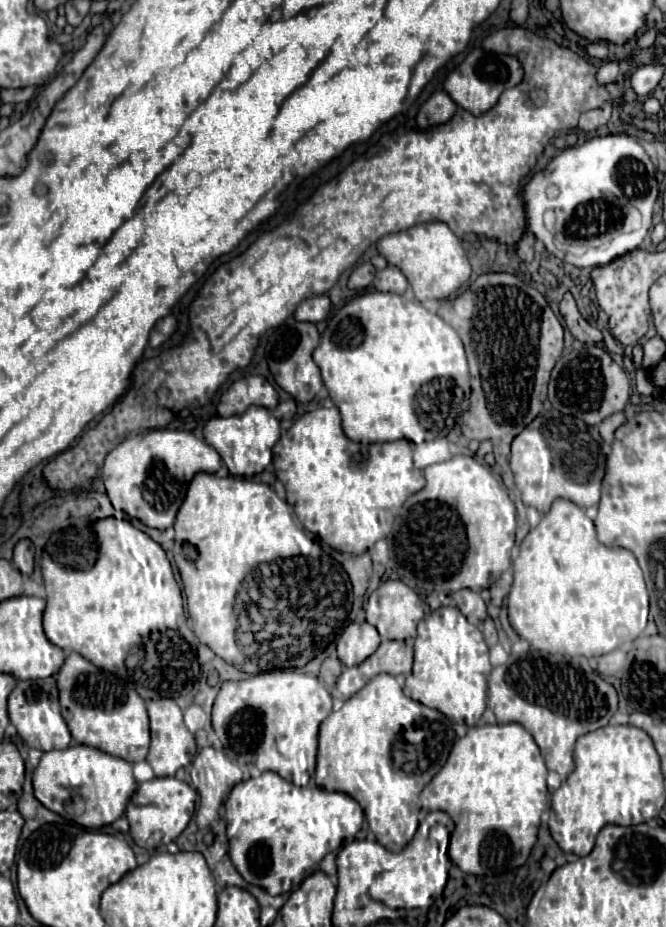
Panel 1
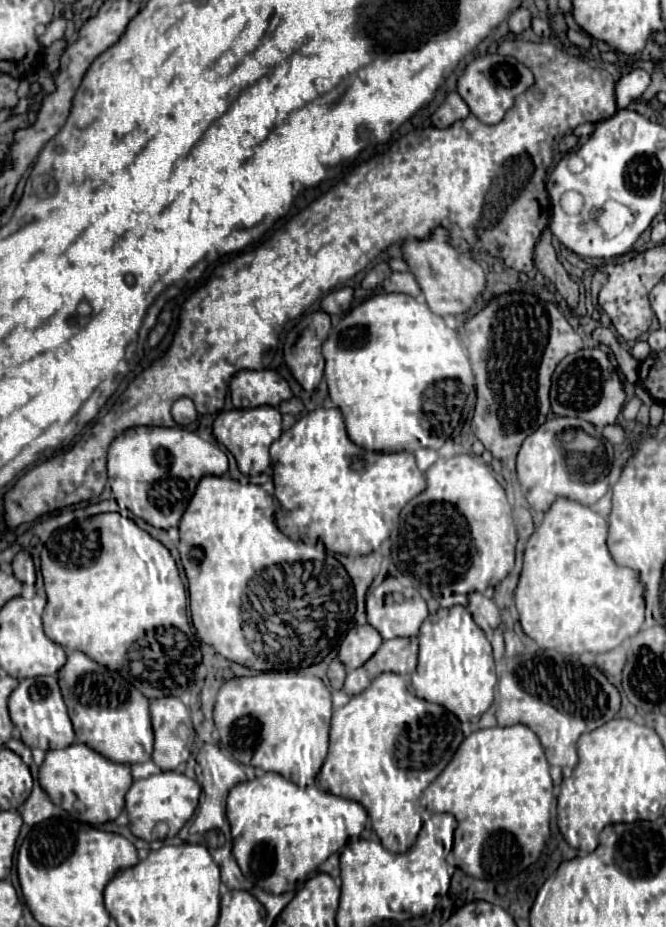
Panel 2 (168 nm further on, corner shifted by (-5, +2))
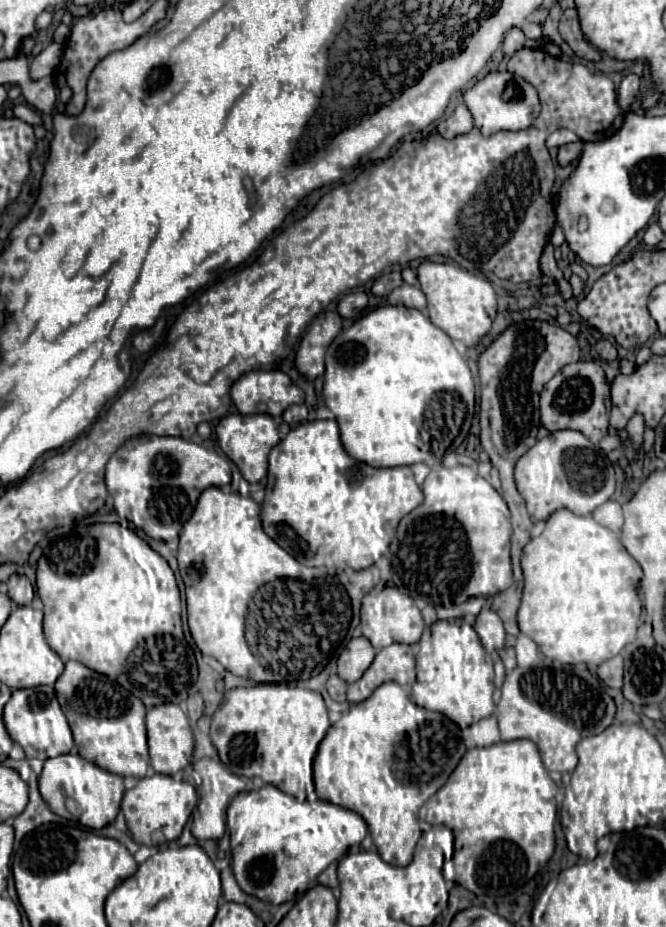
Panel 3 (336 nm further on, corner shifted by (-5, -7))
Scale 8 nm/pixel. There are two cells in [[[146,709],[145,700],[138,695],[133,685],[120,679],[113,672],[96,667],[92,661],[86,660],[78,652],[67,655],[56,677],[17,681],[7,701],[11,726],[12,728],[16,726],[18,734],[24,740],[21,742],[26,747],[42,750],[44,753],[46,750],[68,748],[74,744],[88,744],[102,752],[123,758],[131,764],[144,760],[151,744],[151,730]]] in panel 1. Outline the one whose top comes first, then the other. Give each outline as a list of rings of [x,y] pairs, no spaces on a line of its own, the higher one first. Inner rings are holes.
[[[72,652],[57,672],[61,713],[72,738],[136,764],[146,758],[151,744],[147,708],[133,685],[113,672],[100,669],[78,652]]]
[[[56,677],[44,679],[30,679],[17,681],[16,687],[8,697],[7,710],[12,728],[16,726],[21,741],[28,748],[42,750],[56,750],[56,748],[68,748],[78,744],[72,738],[72,732],[68,729],[61,713],[59,704],[59,690]]]

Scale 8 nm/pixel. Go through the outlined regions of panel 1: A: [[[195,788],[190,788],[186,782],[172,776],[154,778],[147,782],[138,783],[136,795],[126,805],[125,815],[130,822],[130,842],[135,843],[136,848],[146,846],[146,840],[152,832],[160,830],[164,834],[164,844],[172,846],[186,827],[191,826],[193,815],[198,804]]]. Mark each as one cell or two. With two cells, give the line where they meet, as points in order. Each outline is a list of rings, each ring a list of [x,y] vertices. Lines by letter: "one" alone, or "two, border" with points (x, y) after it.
A: one

